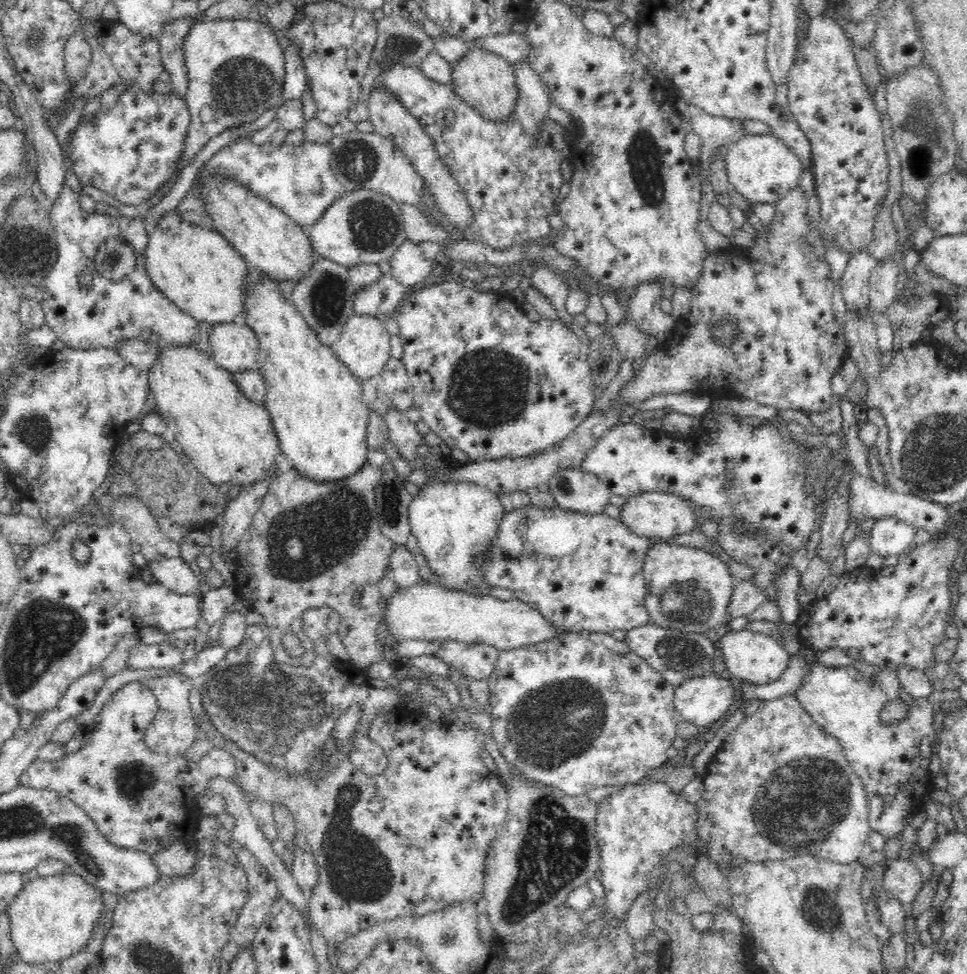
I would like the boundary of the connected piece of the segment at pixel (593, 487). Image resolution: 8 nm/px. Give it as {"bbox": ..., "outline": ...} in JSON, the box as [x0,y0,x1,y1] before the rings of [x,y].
{"bbox":[546,467,612,515],"outline":[[[572,467],[556,472],[556,474],[550,478],[550,482],[546,485],[546,489],[553,495],[554,500],[557,502],[557,507],[566,511],[578,512],[586,515],[603,513],[612,496],[610,489],[597,479],[594,474]]]}

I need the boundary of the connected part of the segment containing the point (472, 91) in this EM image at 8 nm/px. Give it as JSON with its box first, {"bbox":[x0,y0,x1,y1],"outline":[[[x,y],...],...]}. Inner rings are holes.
{"bbox":[450,47,518,121],"outline":[[[472,47],[453,65],[450,85],[468,105],[472,106],[483,119],[504,121],[515,116],[518,89],[512,63],[504,60],[486,48]]]}

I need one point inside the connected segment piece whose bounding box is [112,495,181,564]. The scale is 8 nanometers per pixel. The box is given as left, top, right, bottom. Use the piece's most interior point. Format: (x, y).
(131, 512)

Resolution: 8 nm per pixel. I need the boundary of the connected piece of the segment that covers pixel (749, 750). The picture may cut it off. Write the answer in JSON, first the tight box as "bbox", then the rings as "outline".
{"bbox":[696,695,872,864],"outline":[[[796,695],[763,701],[755,713],[727,735],[709,760],[702,798],[696,805],[698,838],[705,844],[707,858],[717,864],[788,860],[806,853],[850,864],[858,860],[872,832],[862,779],[850,766],[840,741],[814,722]]]}

